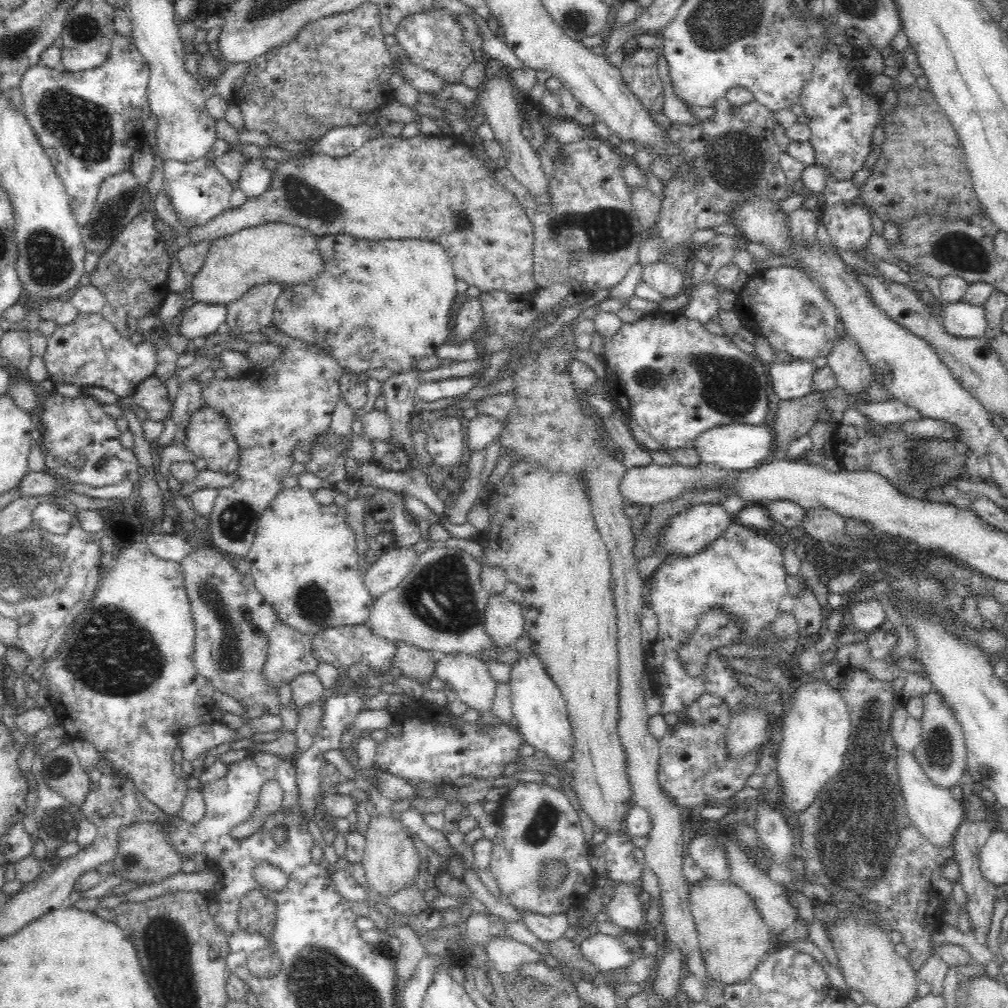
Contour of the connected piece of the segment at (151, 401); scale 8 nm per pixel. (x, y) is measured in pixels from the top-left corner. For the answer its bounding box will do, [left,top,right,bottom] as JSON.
[131,375,173,422]

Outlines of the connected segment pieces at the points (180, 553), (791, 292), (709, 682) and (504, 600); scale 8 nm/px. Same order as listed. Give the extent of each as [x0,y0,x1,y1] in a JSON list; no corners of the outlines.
[[143,530,194,564],[735,266,839,362],[646,522,795,722],[485,592,525,649]]

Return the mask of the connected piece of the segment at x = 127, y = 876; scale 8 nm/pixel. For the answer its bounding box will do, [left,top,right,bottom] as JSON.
[111,818,183,883]

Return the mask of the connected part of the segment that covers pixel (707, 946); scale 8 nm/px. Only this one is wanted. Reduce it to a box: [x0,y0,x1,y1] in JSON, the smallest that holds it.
[688,876,775,984]

